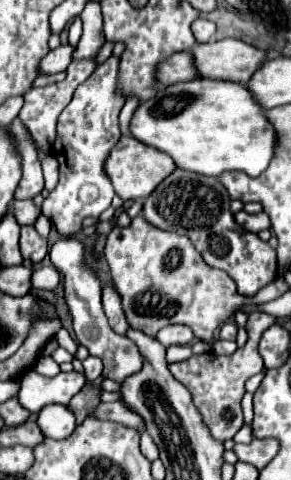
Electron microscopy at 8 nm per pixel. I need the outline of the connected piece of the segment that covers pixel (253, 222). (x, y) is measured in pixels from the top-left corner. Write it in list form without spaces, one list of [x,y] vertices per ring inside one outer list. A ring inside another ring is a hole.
[[[239,211],[239,213],[235,213],[235,221],[237,221],[243,229],[253,231],[253,233],[259,233],[259,231],[263,231],[263,229],[271,229],[271,219],[267,219],[267,213],[265,213],[265,211],[261,211],[261,213],[257,213],[257,215],[249,215],[249,213],[245,213],[245,211]]]

